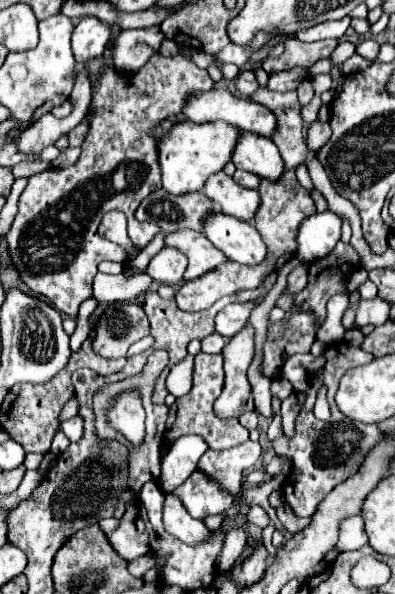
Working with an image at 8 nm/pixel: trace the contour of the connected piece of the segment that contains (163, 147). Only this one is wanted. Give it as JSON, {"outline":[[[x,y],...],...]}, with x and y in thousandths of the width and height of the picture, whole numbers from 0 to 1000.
{"outline":[[[453,204],[428,214],[403,234],[403,278],[413,318],[438,328],[504,322],[534,291],[549,291],[585,268],[605,217],[565,204],[544,207],[484,207]]]}

